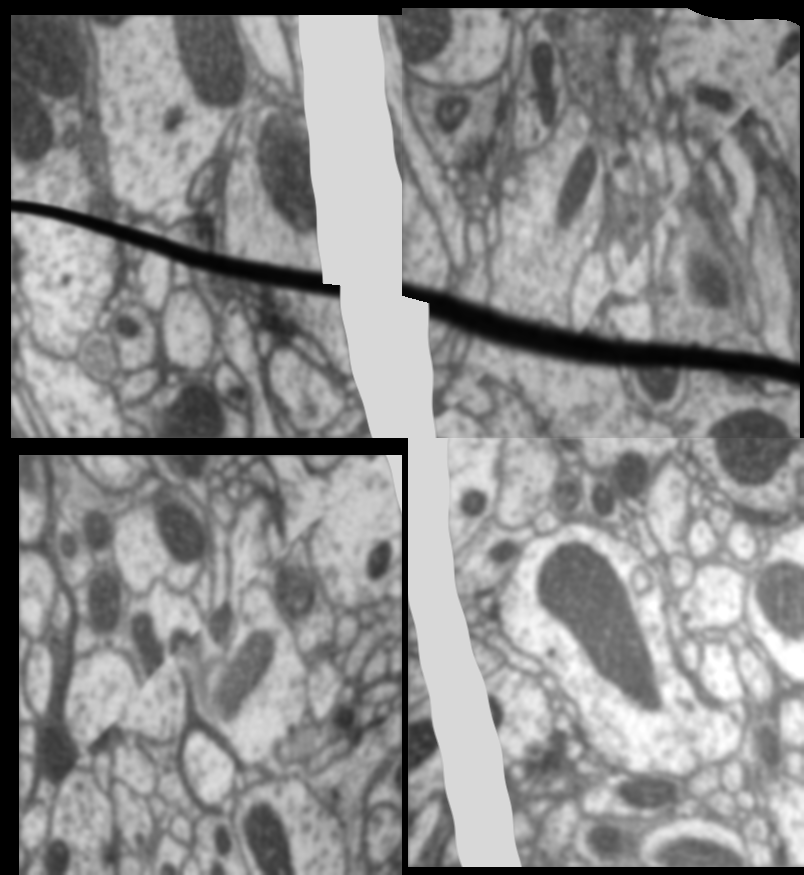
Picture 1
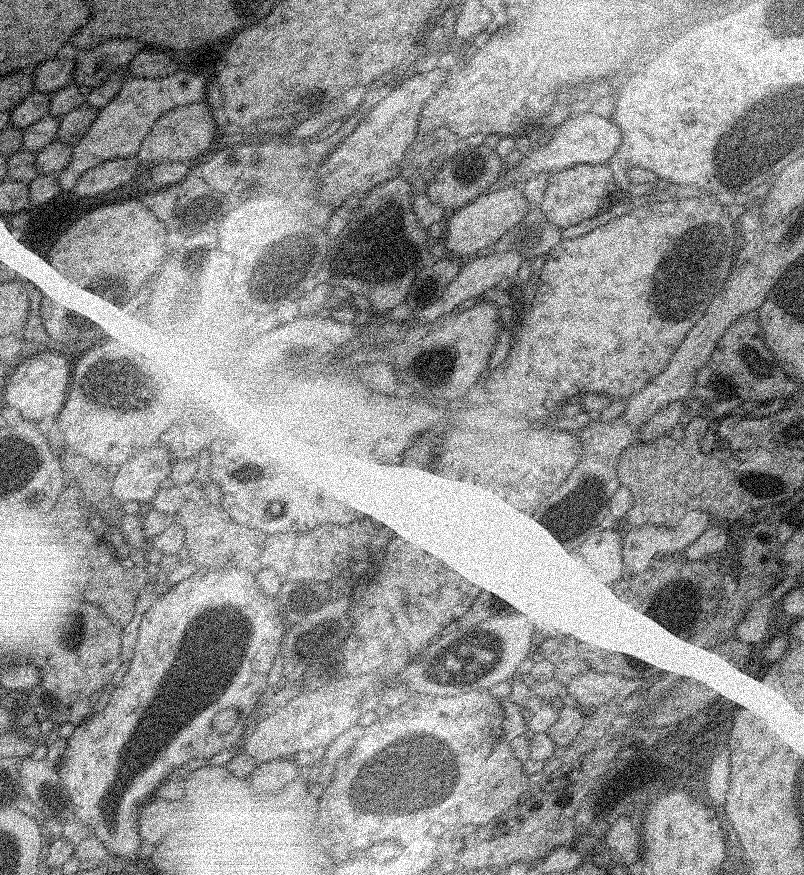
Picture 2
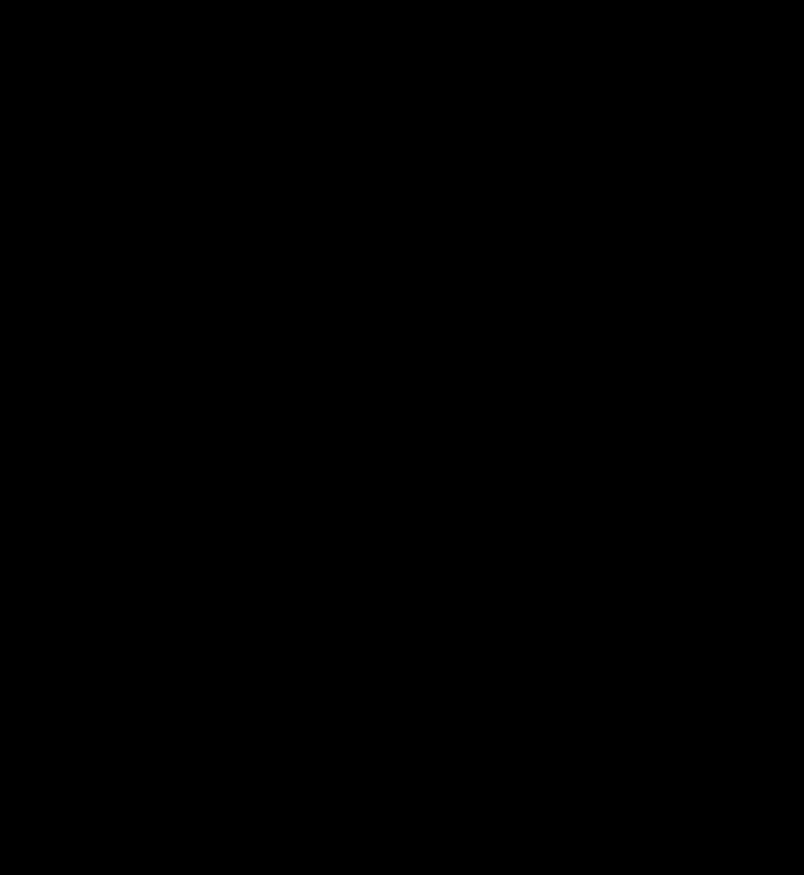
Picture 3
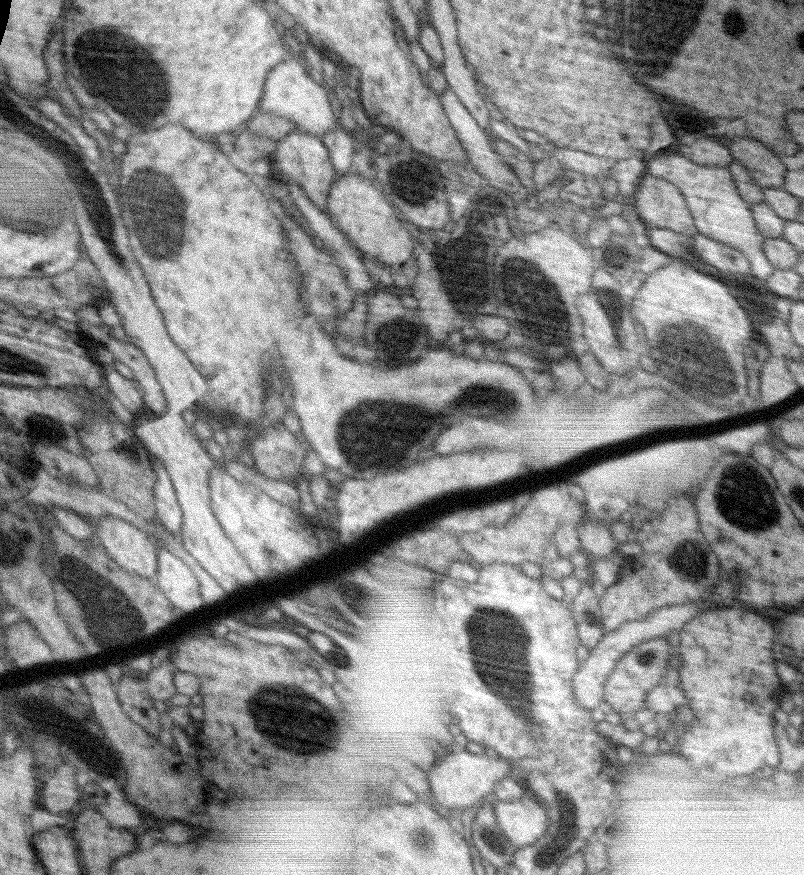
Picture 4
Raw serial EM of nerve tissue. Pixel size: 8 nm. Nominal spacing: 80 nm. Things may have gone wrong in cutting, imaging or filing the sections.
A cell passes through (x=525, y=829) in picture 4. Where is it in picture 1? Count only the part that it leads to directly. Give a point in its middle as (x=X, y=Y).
(x=720, y=675)

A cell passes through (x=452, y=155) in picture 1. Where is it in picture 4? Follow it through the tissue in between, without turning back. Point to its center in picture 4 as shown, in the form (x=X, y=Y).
(x=78, y=287)

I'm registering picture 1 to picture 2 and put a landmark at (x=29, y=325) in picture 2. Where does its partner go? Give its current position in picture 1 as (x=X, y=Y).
(x=156, y=755)

